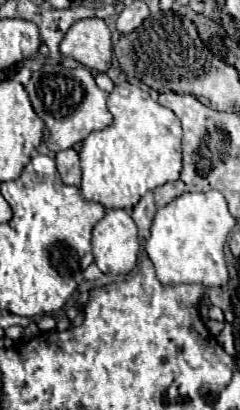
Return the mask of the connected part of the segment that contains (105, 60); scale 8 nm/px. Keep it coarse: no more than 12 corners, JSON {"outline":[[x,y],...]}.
{"outline":[[99,18],[75,22],[59,50],[95,72],[113,58],[111,32]]}

